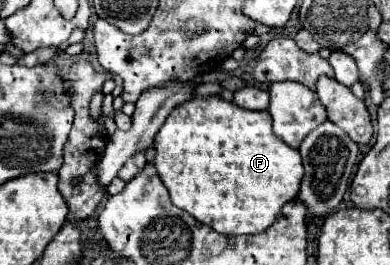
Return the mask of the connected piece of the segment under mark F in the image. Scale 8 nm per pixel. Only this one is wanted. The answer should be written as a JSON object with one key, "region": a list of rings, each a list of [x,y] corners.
{"region":[[[220,95],[194,97],[174,107],[154,137],[154,149],[154,167],[168,187],[172,203],[222,235],[262,233],[274,223],[280,207],[298,195],[304,175],[300,153],[274,135],[268,111],[248,111]]]}

